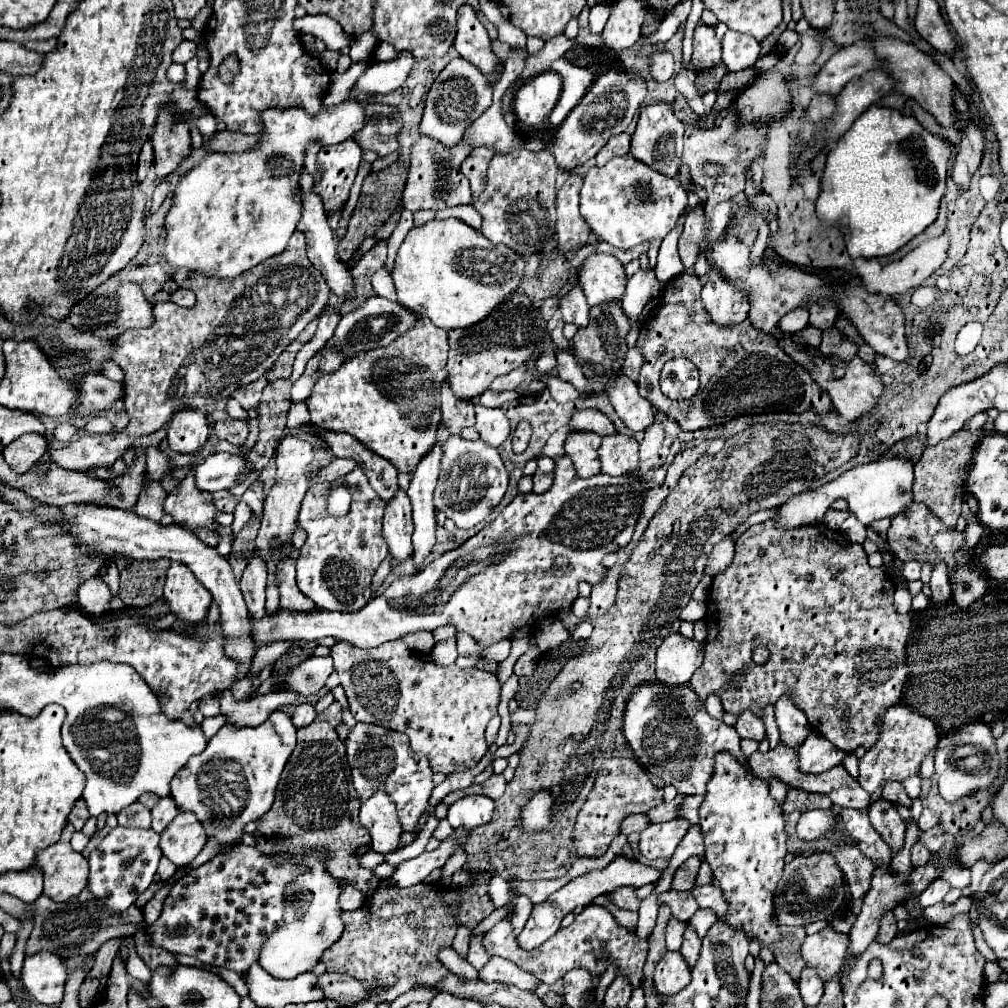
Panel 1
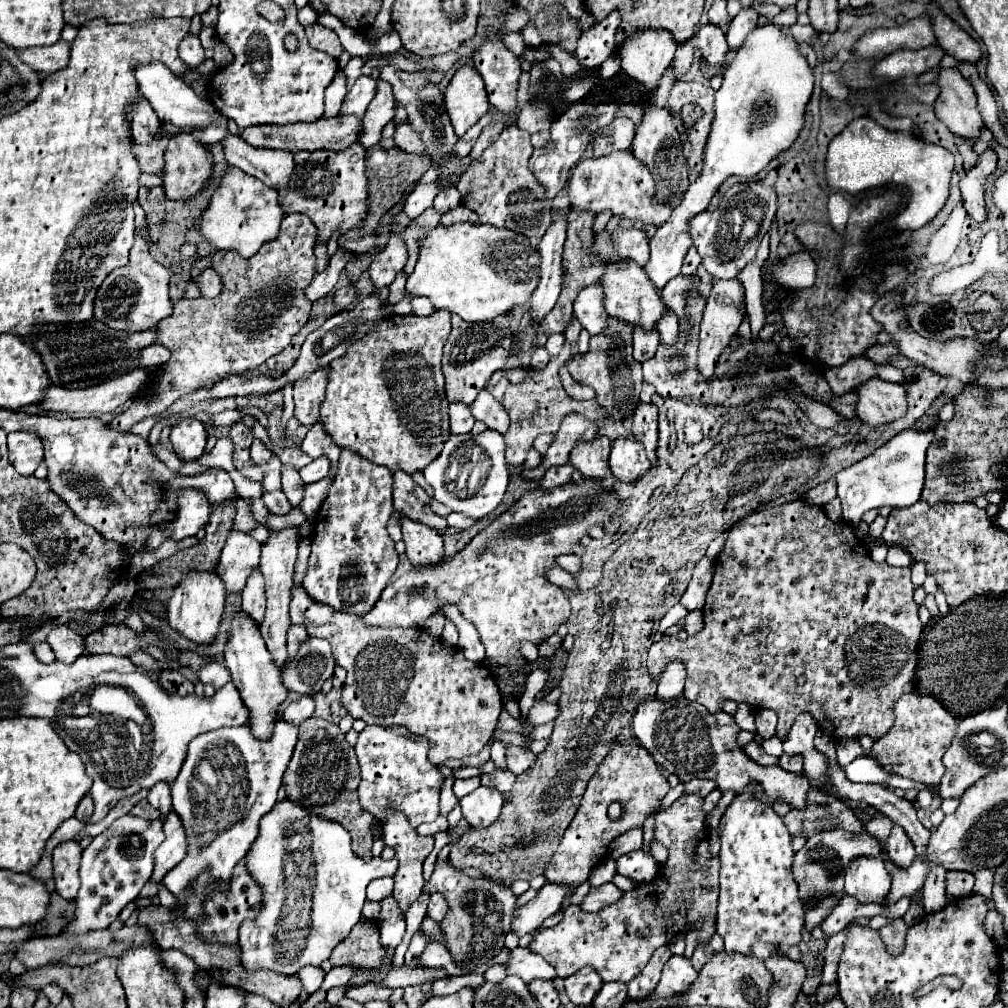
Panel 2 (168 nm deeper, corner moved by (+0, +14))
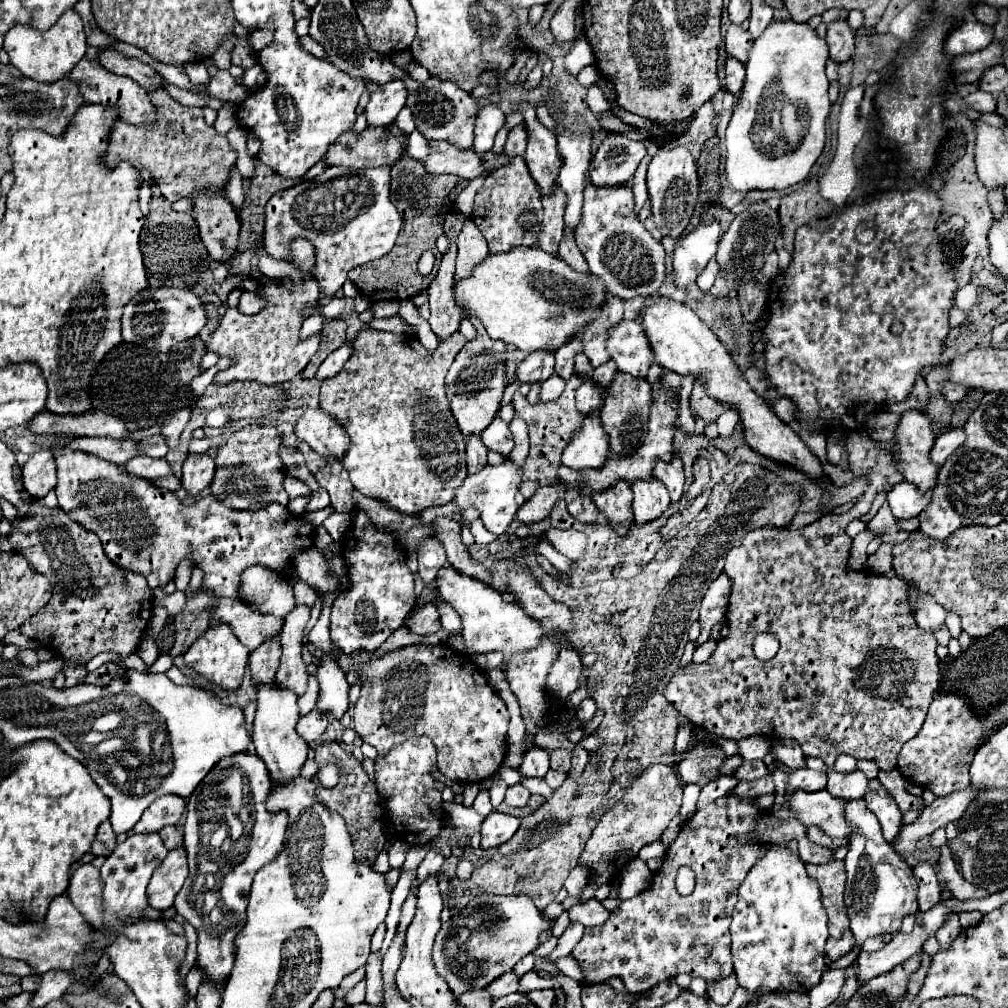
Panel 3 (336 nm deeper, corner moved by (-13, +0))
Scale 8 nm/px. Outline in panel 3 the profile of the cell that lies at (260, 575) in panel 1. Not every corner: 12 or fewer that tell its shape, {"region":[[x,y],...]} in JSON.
{"region":[[277,641],[251,653],[253,685],[273,685],[281,659]]}

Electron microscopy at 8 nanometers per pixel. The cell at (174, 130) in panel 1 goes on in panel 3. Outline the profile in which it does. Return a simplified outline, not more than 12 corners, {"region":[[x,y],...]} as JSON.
{"region":[[197,195],[193,215],[213,261],[237,251],[239,215],[217,195]]}

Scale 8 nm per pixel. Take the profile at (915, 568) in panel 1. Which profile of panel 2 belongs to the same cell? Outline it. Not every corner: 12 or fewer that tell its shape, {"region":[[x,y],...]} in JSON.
{"region":[[922,561],[912,563],[912,583],[918,585],[926,579]]}

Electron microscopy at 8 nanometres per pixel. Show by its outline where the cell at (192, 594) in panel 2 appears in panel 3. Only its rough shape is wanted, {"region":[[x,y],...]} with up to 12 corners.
{"region":[[229,625],[207,629],[183,663],[235,691],[249,663]]}

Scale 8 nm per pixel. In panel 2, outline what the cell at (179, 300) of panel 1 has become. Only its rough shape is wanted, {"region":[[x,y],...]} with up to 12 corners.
{"region":[[204,269],[196,285],[204,299],[216,297],[222,289],[218,273]]}

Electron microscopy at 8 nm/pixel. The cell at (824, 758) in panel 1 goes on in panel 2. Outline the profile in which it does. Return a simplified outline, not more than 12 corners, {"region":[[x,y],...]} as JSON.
{"region":[[782,755],[780,767],[792,773],[802,773],[802,755]]}

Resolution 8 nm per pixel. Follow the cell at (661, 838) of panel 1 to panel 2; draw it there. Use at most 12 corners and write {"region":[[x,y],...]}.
{"region":[[702,797],[654,817],[658,879],[570,905],[528,949],[568,977],[628,983],[678,931],[716,931]]}

